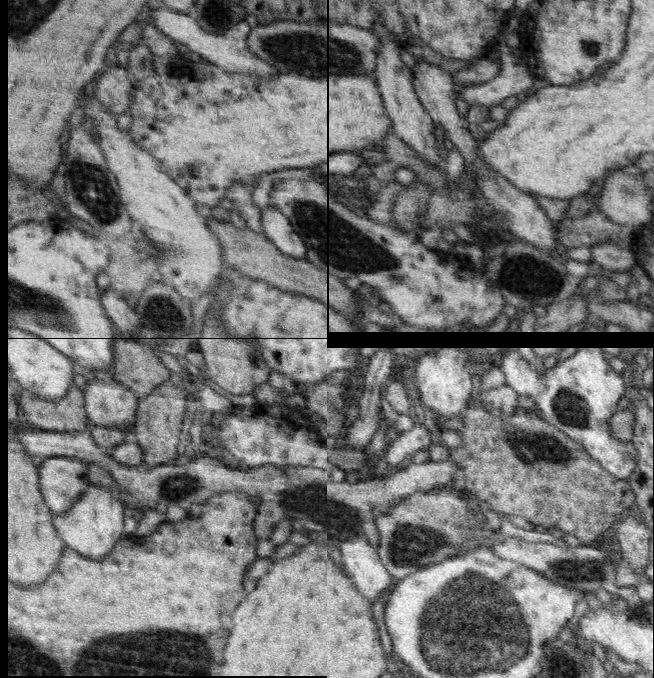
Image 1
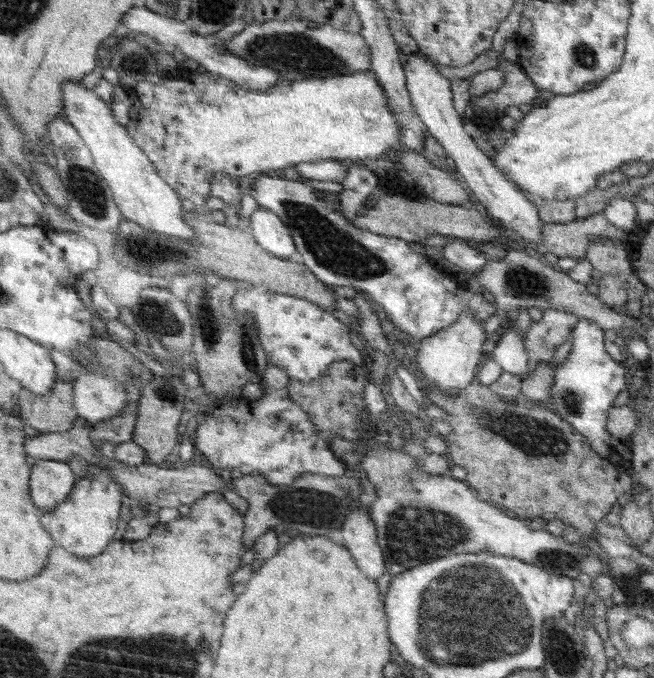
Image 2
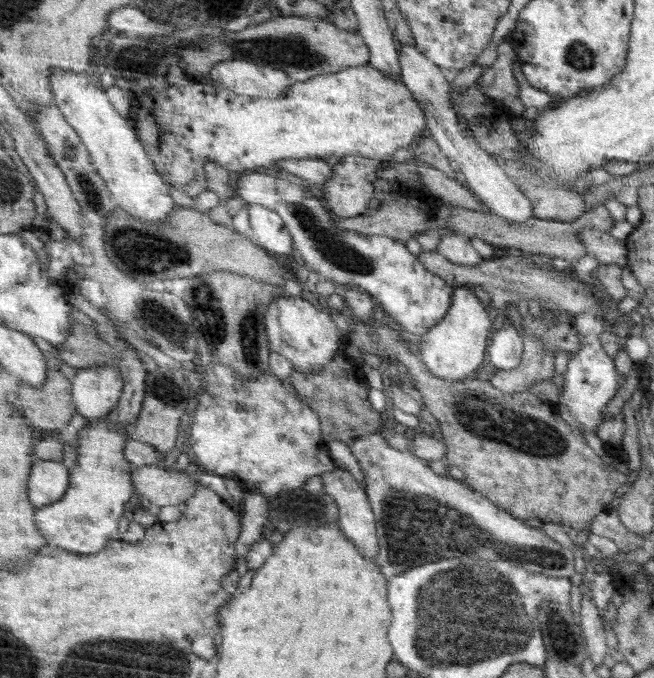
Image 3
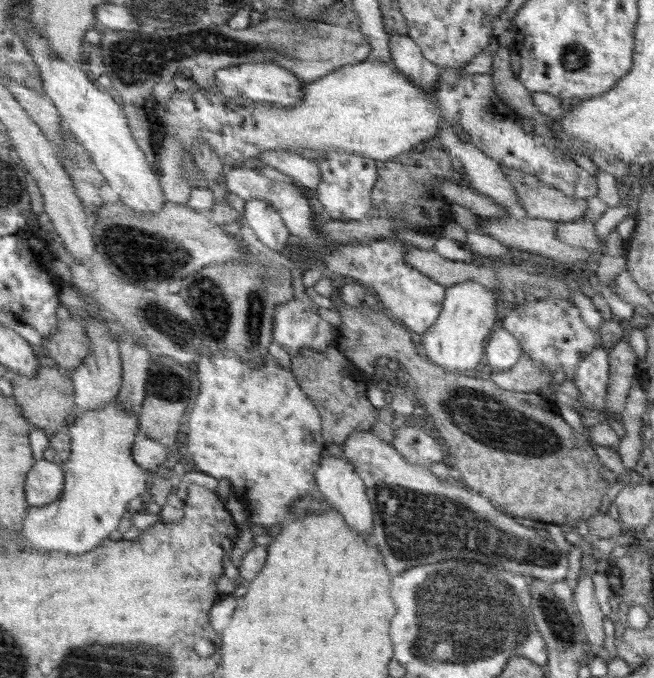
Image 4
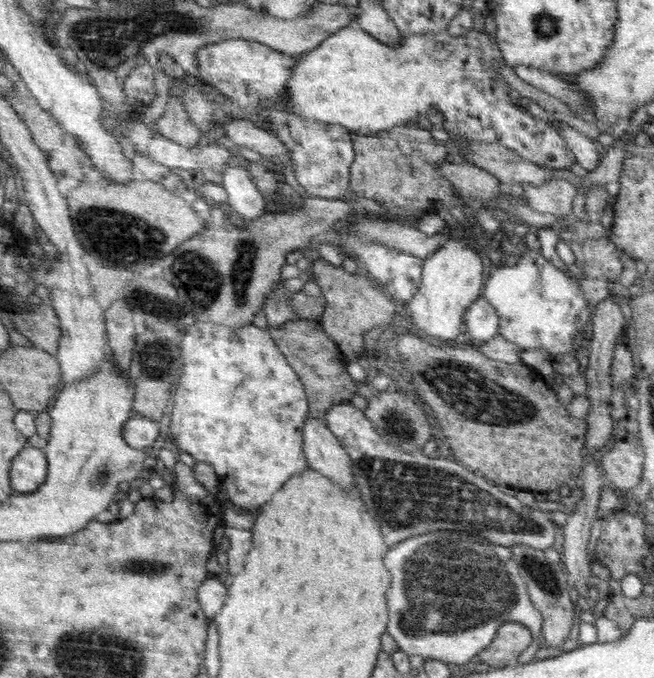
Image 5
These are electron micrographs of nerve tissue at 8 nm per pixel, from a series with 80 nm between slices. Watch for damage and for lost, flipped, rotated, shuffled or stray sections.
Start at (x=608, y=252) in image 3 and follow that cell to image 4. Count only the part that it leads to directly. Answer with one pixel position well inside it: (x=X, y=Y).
(x=579, y=233)

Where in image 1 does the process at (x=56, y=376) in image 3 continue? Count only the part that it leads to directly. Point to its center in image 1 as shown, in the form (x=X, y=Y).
(x=66, y=415)

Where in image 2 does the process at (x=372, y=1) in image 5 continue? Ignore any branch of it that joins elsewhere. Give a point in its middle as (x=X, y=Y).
(x=432, y=93)

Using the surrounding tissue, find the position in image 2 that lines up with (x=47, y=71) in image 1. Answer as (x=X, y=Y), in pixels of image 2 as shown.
(x=39, y=73)

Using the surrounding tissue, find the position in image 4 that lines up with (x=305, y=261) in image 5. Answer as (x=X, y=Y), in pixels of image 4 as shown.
(x=323, y=285)

